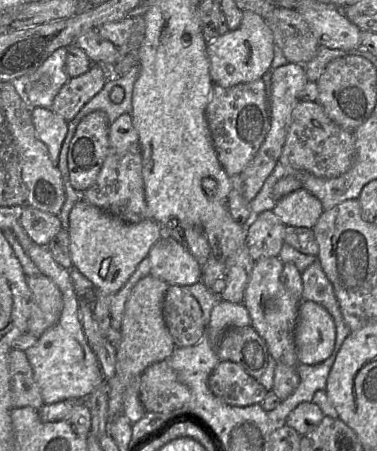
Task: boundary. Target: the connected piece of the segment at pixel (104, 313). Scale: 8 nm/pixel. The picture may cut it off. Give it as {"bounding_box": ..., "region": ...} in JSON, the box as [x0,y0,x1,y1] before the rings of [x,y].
{"bounding_box":[68,198,164,336],"region":[[[80,198],[69,214],[68,233],[73,267],[77,268],[95,287],[95,301],[92,305],[93,318],[102,334],[106,336],[111,325],[110,299],[112,295],[124,285],[140,261],[148,256],[151,247],[161,237],[164,237],[164,227],[152,219],[146,219],[136,224],[127,223]]]}

